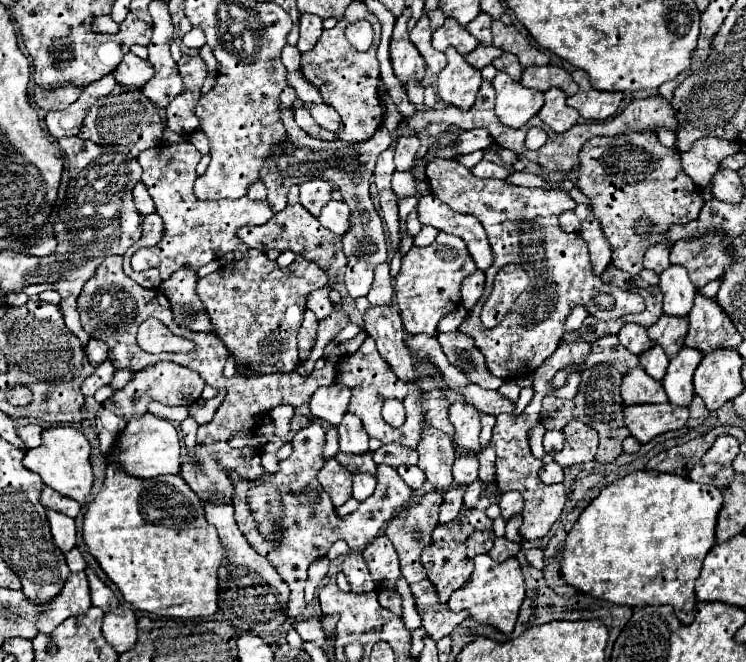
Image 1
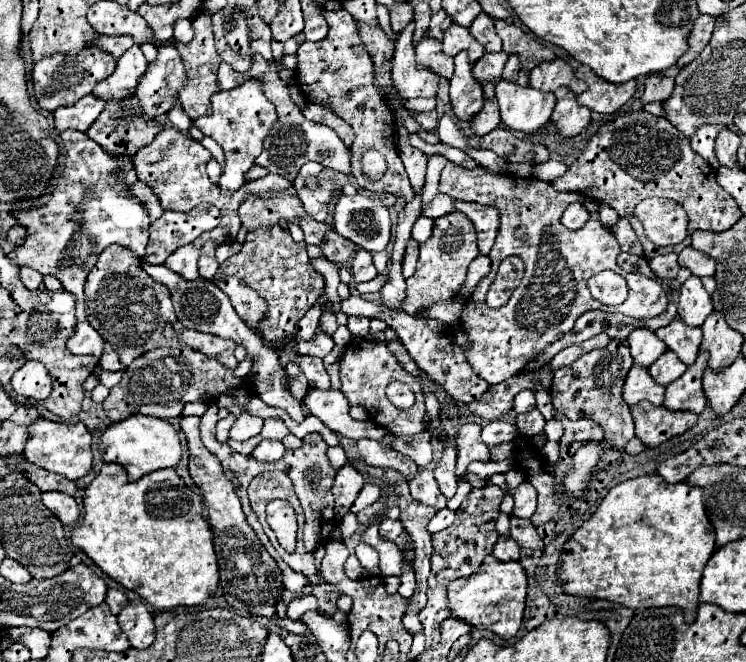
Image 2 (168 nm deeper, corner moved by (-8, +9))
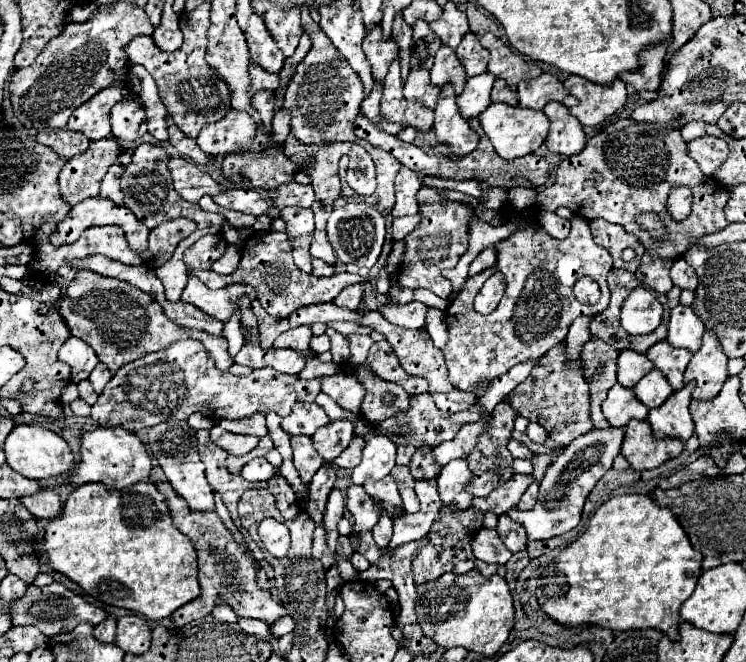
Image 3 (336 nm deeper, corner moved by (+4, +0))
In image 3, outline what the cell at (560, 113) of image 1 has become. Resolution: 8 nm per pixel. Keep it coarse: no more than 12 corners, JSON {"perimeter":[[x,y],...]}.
{"perimeter":[[550,101],[544,113],[550,119],[546,147],[562,155],[584,149],[580,121],[568,107]]}

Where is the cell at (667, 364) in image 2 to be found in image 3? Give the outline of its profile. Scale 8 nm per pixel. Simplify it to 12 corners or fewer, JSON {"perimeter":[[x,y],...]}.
{"perimeter":[[652,369],[632,391],[648,409],[670,397],[660,369]]}

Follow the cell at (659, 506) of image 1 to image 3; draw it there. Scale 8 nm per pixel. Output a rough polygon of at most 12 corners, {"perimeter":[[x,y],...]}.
{"perimeter":[[600,505],[536,597],[568,627],[676,641],[700,573],[668,505]]}

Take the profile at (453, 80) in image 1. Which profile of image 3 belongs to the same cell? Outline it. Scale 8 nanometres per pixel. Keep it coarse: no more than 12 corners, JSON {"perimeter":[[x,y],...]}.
{"perimeter":[[452,85],[434,109],[440,143],[452,157],[476,149],[478,135],[460,115]]}

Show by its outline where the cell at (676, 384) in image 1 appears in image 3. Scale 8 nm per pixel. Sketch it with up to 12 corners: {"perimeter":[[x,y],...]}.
{"perimeter":[[692,381],[650,409],[654,435],[682,437],[694,433],[688,411]]}

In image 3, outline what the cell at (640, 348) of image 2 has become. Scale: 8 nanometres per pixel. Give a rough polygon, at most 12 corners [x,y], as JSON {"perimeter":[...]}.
{"perimeter":[[622,351],[618,383],[634,387],[652,369],[644,353]]}

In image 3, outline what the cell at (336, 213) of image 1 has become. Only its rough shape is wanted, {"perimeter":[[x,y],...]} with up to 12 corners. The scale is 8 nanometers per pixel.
{"perimeter":[[348,201],[328,217],[340,263],[372,269],[382,251],[382,211]]}

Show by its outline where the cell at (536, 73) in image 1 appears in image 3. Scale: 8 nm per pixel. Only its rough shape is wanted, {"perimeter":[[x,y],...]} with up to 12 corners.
{"perimeter":[[550,73],[520,81],[518,103],[542,109],[550,101],[574,107],[578,99]]}

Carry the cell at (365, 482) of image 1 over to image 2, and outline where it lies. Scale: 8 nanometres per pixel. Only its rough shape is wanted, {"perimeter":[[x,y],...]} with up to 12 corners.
{"perimeter":[[364,484],[352,510],[354,514],[380,498],[378,486]]}

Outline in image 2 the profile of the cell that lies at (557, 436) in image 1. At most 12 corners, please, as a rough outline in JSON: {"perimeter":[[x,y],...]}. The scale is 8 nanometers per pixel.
{"perimeter":[[548,420],[544,434],[548,440],[562,438],[562,424]]}

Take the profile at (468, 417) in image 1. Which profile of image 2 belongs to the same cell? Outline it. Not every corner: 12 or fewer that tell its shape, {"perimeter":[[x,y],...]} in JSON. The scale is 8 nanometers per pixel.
{"perimeter":[[462,424],[456,434],[456,478],[474,488],[486,480],[470,474],[470,462],[488,462],[490,448],[480,438],[480,424]]}

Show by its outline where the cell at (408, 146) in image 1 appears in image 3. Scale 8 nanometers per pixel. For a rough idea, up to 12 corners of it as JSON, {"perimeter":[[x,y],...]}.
{"perimeter":[[400,167],[396,175],[394,217],[416,215],[422,181]]}

